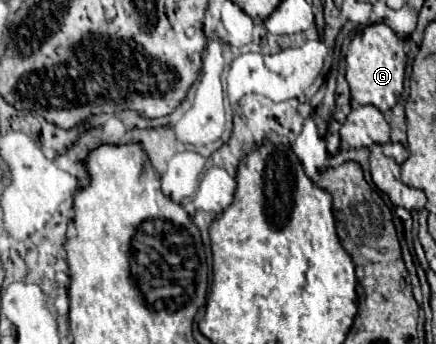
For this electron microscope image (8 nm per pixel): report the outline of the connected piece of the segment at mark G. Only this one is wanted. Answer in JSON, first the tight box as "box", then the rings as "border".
{"box":[345,25,407,113],"border":[[[369,25],[361,33],[357,33],[349,45],[345,61],[353,101],[357,101],[359,105],[373,105],[383,113],[397,103],[397,97],[403,91],[407,55],[403,51],[403,41],[387,25]]]}

